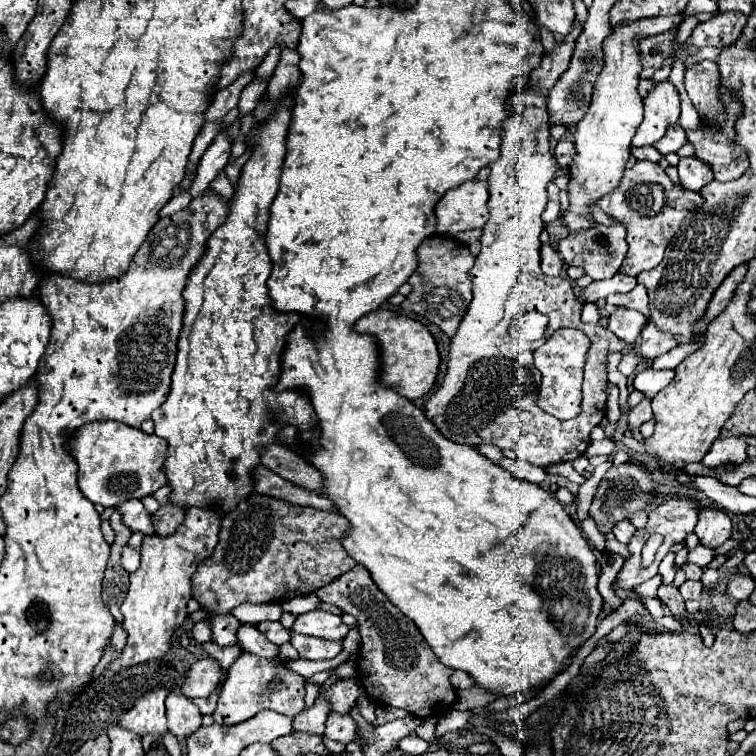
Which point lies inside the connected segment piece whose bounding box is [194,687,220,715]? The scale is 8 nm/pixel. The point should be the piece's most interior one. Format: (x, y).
(208, 704)

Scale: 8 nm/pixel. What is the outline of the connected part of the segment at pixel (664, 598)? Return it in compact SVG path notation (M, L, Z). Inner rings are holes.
M660 585L658 589L658 599L662 601L664 607L668 607L672 611L674 617L684 617L686 615L686 607L684 607L684 599L680 595L680 591L674 585Z

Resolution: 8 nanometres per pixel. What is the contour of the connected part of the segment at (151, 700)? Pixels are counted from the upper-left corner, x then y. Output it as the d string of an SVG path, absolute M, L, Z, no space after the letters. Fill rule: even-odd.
M160 687L158 691L146 693L122 717L120 725L134 731L134 733L138 733L138 735L152 733L156 737L156 741L160 743L160 737L166 733L166 715L164 715L166 695L168 695L168 689L164 689L164 687Z

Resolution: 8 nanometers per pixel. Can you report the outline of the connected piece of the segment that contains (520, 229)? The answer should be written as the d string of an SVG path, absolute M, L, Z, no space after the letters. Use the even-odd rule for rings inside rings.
M520 83L508 99L510 117L502 121L502 153L492 163L488 177L490 219L480 239L482 251L470 271L474 299L452 337L444 383L426 401L424 411L440 433L454 443L470 447L490 443L516 451L518 459L526 463L548 467L580 457L590 445L590 431L606 417L608 353L622 351L626 343L610 329L582 323L582 301L576 297L572 283L562 277L548 277L540 269L542 213L548 201L546 187L558 171L550 153L550 113L546 97L534 91L530 83ZM528 311L548 315L544 340L560 328L572 327L584 331L592 341L582 385L582 413L574 419L558 421L536 405L542 375L532 363L532 353L541 343L514 341L508 335L510 321Z

